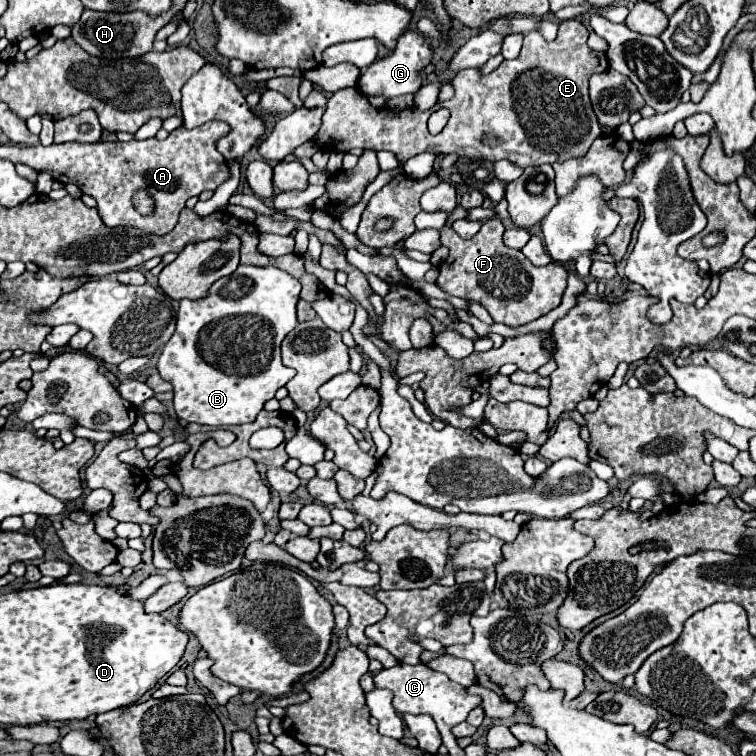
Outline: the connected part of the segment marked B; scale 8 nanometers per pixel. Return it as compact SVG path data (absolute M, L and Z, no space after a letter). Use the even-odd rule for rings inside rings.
M238 266L232 276L220 278L206 298L180 300L176 330L158 360L160 376L174 386L174 410L178 418L208 426L248 424L256 420L258 412L274 398L276 390L286 386L294 376L294 370L286 368L280 360L280 344L298 324L296 304L300 300L300 290L300 282L280 268Z

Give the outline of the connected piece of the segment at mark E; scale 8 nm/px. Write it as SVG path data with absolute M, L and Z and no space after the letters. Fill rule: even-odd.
M578 20L562 22L554 42L544 40L538 32L528 32L524 34L522 56L504 60L488 76L482 76L476 68L460 70L452 78L456 96L438 102L426 112L414 106L400 112L372 108L368 96L360 94L358 88L344 88L328 100L316 144L326 152L348 152L352 148L388 150L400 164L422 152L436 156L458 154L488 162L510 160L520 168L582 158L602 134L590 106L588 78L608 68L606 56L594 52L586 40L588 30ZM438 108L448 108L450 120L440 134L432 136L426 122Z

